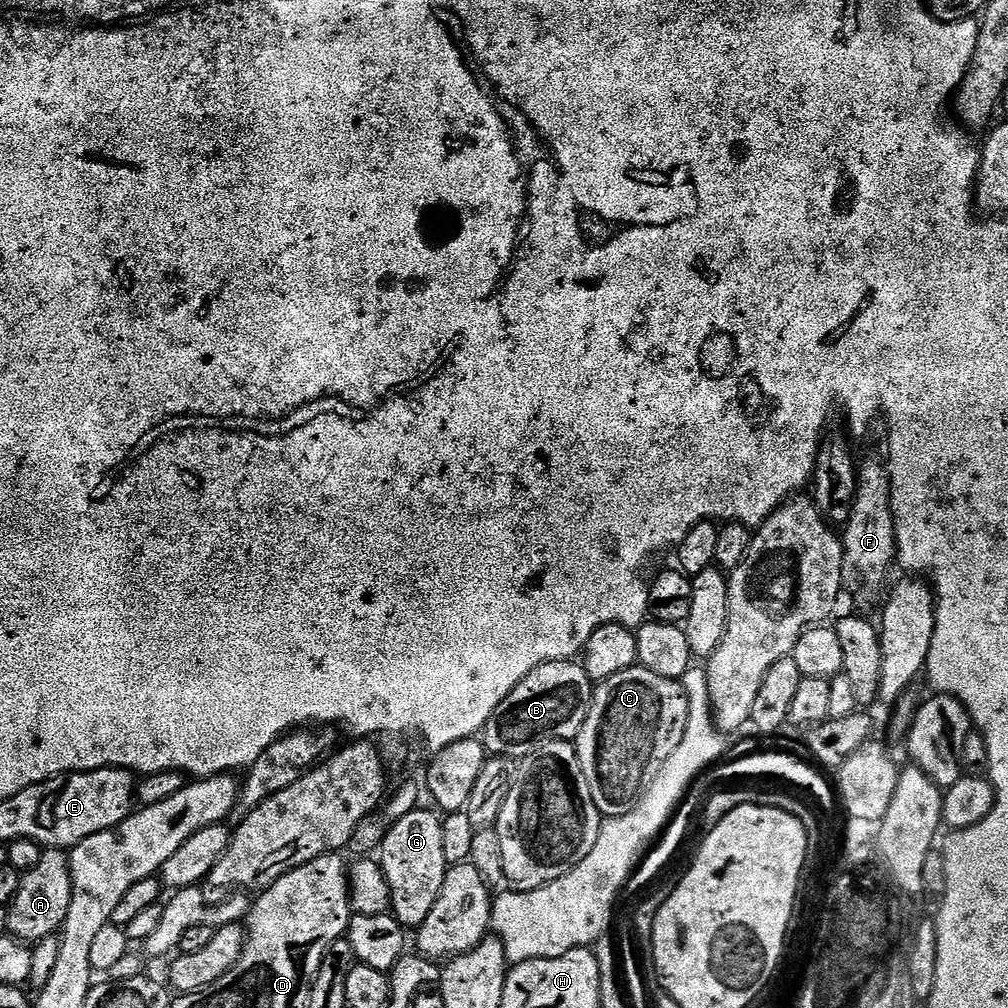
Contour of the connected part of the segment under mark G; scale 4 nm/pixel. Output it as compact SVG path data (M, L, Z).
M417 810L406 814L406 818L389 828L378 849L386 882L390 882L391 915L408 930L419 929L420 924L426 922L426 914L434 910L434 902L438 902L438 894L442 894L442 882L450 867L442 846L444 822L432 812Z

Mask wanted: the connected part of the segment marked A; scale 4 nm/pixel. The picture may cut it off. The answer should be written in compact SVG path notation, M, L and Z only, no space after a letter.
M59 848L41 851L38 866L23 873L18 894L8 908L8 931L21 942L35 942L54 936L64 926L72 897L72 871L68 865L69 853Z

